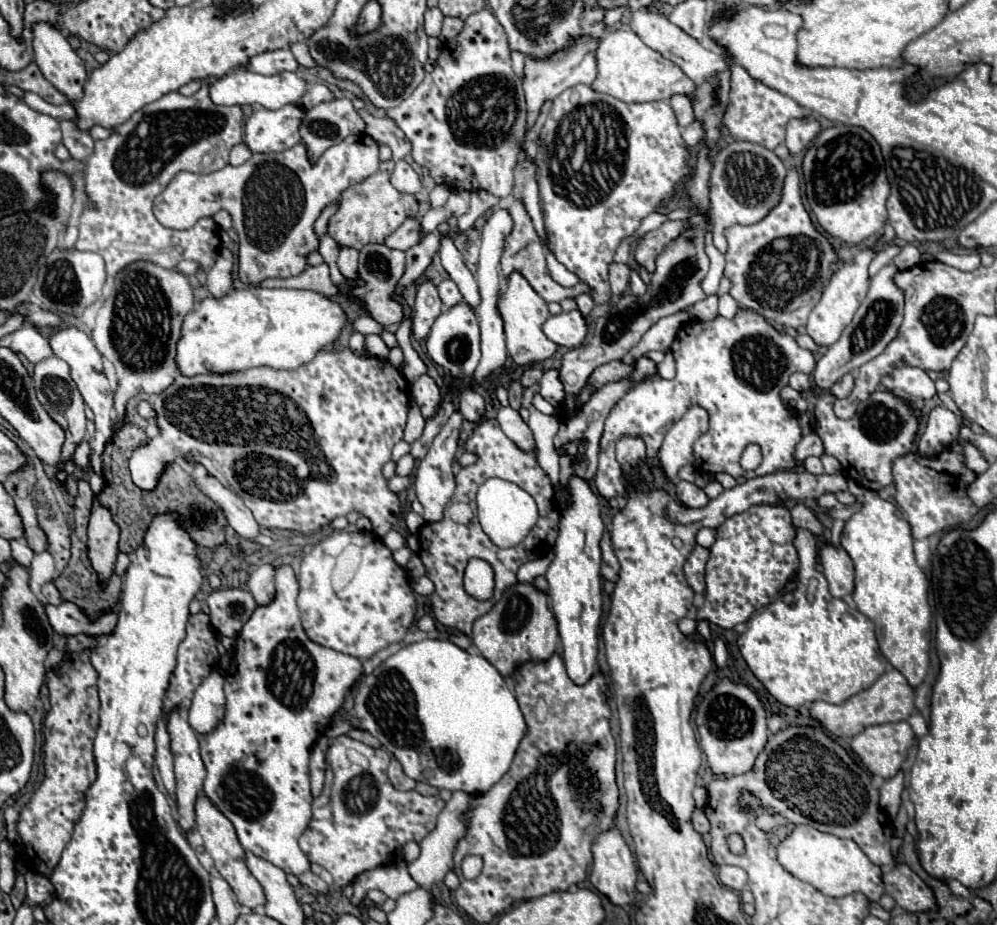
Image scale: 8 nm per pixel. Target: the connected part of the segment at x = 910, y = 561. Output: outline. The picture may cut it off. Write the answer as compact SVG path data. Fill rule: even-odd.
M865 491L861 509L845 523L841 545L855 565L853 599L857 609L875 623L875 635L883 657L915 689L923 683L929 667L931 609L927 603L927 577L913 555L911 527L897 505Z

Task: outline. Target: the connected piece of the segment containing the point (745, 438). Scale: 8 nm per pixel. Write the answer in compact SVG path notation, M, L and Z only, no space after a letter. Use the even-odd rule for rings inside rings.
M737 309L733 319L717 315L711 321L691 321L681 327L671 351L677 363L677 377L673 381L655 377L645 379L633 385L633 389L611 409L601 437L599 469L595 475L599 495L609 499L625 495L627 491L621 467L615 459L615 443L619 437L643 437L647 443L647 459L651 463L665 433L693 403L709 411L709 431L697 439L697 449L693 449L697 471L753 479L765 473L799 467L795 447L801 441L801 429L797 417L781 401L781 389L789 385L793 373L813 373L815 355L809 349L799 347L793 337L779 333L757 311ZM749 443L757 443L763 451L763 463L755 471L745 471L739 465L739 457Z

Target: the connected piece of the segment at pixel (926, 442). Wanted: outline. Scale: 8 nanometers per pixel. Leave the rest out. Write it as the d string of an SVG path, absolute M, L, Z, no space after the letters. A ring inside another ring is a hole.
M935 407L929 413L925 431L917 439L917 453L921 457L937 457L953 441L959 439L961 419L947 407Z

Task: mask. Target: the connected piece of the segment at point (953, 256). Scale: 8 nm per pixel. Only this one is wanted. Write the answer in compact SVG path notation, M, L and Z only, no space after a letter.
M939 251L933 253L935 261L941 261L945 265L951 265L959 271L971 271L979 267L979 255L977 253L949 253L949 251Z

